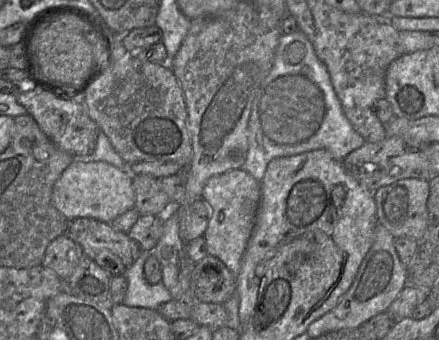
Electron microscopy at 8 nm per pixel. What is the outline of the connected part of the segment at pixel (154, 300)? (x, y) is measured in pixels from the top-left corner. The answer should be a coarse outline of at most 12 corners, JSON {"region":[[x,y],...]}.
{"region":[[142,251],[124,271],[128,281],[121,304],[157,309],[172,299],[160,281],[143,273],[153,251]]}

